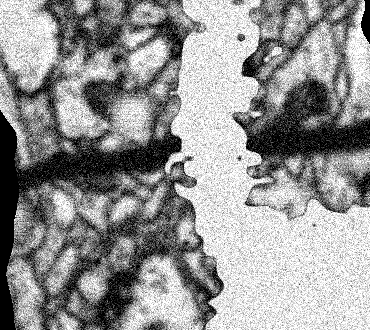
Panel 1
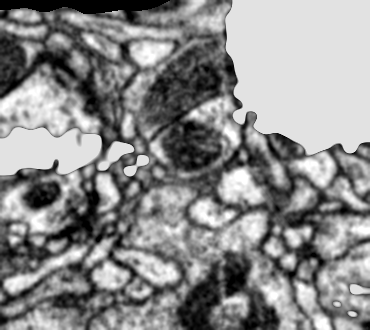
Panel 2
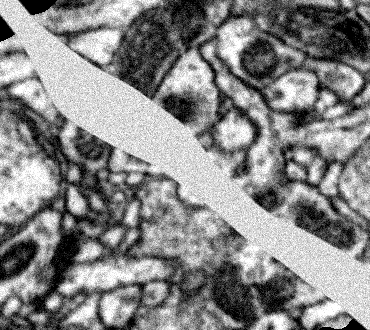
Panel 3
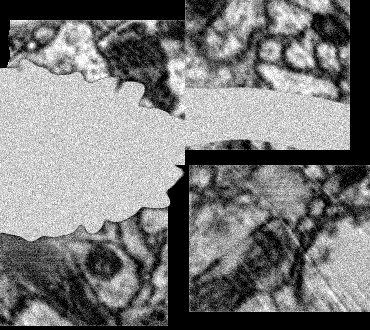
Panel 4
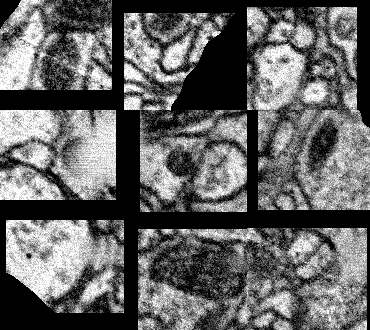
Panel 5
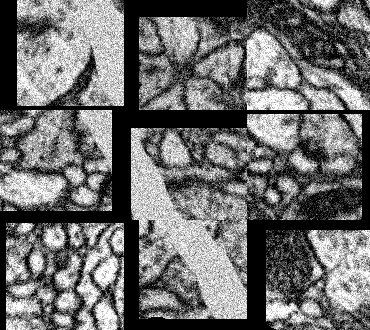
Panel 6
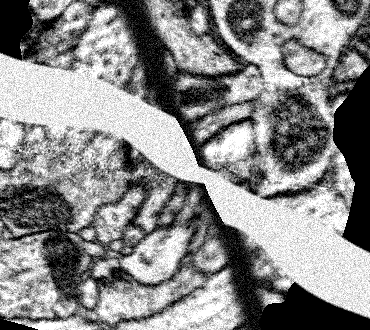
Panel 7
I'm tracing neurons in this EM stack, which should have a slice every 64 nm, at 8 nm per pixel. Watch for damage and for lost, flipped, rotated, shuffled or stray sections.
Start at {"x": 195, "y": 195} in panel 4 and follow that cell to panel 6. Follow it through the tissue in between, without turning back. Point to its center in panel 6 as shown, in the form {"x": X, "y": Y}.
{"x": 234, "y": 140}

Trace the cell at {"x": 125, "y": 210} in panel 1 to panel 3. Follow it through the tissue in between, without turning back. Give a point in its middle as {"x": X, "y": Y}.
{"x": 75, "y": 169}

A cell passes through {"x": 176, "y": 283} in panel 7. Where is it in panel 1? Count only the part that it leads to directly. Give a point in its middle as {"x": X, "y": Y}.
{"x": 147, "y": 12}

